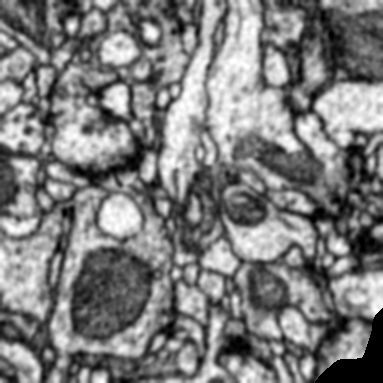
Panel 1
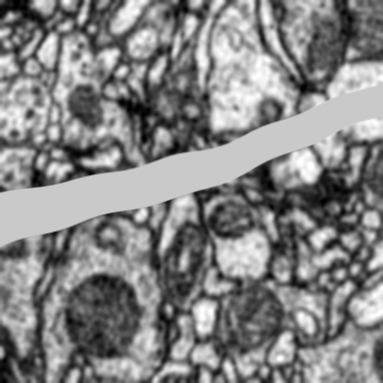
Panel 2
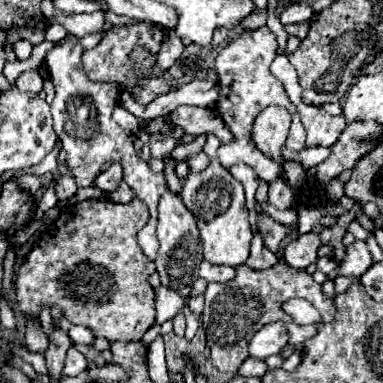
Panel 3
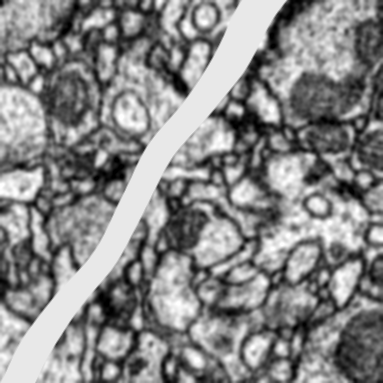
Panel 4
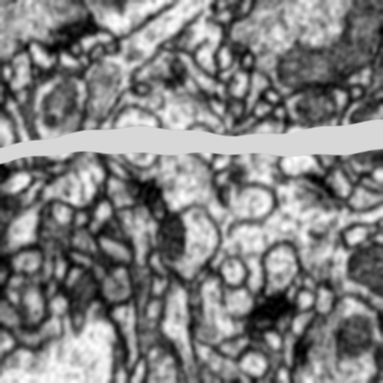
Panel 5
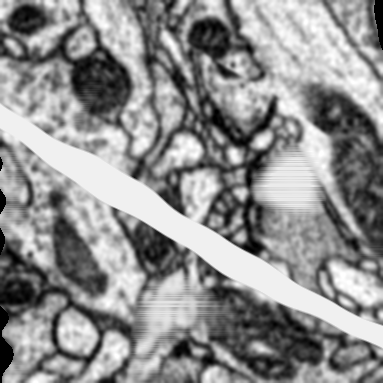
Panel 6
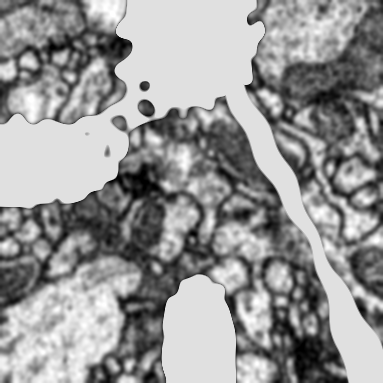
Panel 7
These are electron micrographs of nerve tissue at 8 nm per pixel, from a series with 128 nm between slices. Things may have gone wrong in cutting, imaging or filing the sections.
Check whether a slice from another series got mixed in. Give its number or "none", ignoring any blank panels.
6

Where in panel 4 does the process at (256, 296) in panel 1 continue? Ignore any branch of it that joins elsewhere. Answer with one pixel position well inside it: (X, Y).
(221, 334)

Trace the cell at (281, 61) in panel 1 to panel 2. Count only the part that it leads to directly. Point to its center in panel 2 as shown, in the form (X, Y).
(271, 26)

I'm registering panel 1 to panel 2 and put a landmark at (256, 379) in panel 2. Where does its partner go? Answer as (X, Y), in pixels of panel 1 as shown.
(265, 353)

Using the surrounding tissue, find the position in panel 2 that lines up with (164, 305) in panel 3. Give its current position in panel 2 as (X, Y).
(170, 333)

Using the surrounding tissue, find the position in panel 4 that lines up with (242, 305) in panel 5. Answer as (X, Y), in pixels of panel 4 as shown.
(246, 306)

